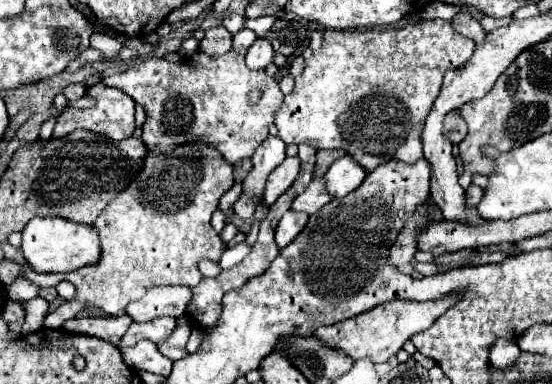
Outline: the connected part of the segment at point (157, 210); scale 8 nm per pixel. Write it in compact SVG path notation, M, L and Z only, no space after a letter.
M186 143L180 147L174 147L172 151L164 155L156 155L154 151L146 151L144 167L138 173L138 177L124 189L120 195L116 195L108 207L100 213L100 217L94 221L94 229L100 237L100 261L96 265L80 267L72 273L30 273L24 265L24 277L34 281L40 287L52 287L60 281L70 281L76 285L78 295L72 301L62 303L56 311L48 313L44 319L44 327L48 329L60 329L64 321L74 319L76 313L84 309L84 305L92 303L98 305L108 315L118 315L122 307L126 307L132 301L138 301L150 287L156 285L188 285L194 287L200 283L202 275L198 271L200 259L218 261L224 243L218 237L218 233L212 229L210 233L210 217L218 209L220 197L234 185L234 165L228 163L220 151L216 151L208 143Z

